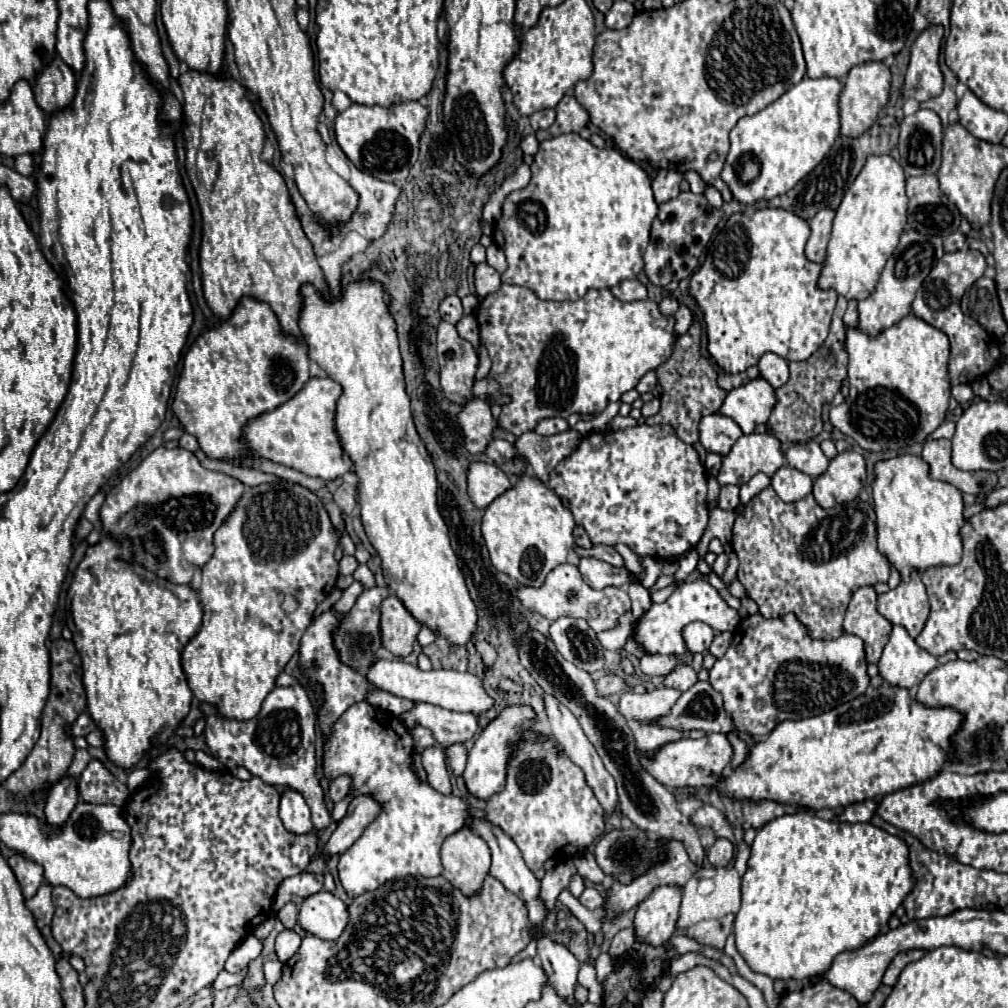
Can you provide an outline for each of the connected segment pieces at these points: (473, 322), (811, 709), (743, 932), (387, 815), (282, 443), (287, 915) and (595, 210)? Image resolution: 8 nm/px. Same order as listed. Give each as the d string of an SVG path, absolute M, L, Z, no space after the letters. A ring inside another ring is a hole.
M465 315L457 325L457 331L463 339L471 341L475 347L479 347L479 325L477 325L477 319L475 315Z
M755 613L745 617L733 631L733 641L727 653L717 659L709 671L709 683L723 695L725 709L733 721L737 721L739 729L745 729L753 737L767 737L783 721L815 717L829 711L829 707L863 695L869 685L865 645L851 633L843 633L839 639L831 641L813 639L809 629L797 619L795 613L787 613L775 619L765 619L761 613Z
M795 813L795 815L783 815L767 825L763 825L757 831L757 837L751 845L751 857L747 865L747 873L741 879L741 909L735 915L735 943L741 953L741 957L749 963L749 967L757 973L763 973L771 979L805 979L823 975L835 955L841 951L851 951L863 947L867 941L871 941L891 919L893 911L903 903L903 899L911 893L915 887L913 871L909 865L909 847L901 837L889 835L887 831L871 825L871 823L839 823L839 821L825 821L821 817L809 815L809 813Z
M359 701L351 705L331 727L331 735L323 739L323 773L329 781L349 775L351 777L351 789L349 795L371 795L381 811L379 815L365 827L363 835L351 845L341 857L339 857L339 881L345 889L345 893L353 899L367 891L375 891L387 881L409 877L409 875L423 875L423 877L437 877L441 875L441 861L439 861L439 849L441 843L457 833L461 825L469 817L469 807L461 797L455 795L441 795L435 789L431 789L429 783L421 781L415 775L413 769L413 737L405 723L387 713L377 711L367 701Z
M311 377L307 385L273 413L263 413L245 427L251 449L273 463L287 465L309 477L333 481L353 469L353 461L335 433L335 405L343 389L329 377Z
M289 901L289 903L285 903L285 905L279 909L277 917L279 917L279 921L281 921L287 929L293 929L295 923L297 923L297 913L299 913L297 905L295 905L293 901Z
M569 133L569 135L559 135L547 141L541 141L539 151L535 155L535 161L531 165L533 171L533 179L531 183L521 189L521 191L513 191L507 195L505 203L503 203L503 215L501 219L493 225L493 243L497 247L503 249L503 253L507 255L507 263L509 269L501 275L503 283L509 285L521 285L521 287L529 287L539 299L545 301L577 301L581 299L589 289L605 289L605 287L615 287L619 281L623 279L633 279L643 271L643 253L649 245L649 231L651 231L651 223L659 213L659 207L653 199L653 191L651 191L651 179L649 175L629 157L625 157L623 153L619 153L617 149L597 149L593 147L589 141L581 139L577 133Z

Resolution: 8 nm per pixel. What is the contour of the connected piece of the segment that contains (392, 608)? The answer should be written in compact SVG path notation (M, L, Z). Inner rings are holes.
M391 593L381 605L381 645L395 657L407 657L413 653L417 633L421 625L413 615L401 605L401 601Z

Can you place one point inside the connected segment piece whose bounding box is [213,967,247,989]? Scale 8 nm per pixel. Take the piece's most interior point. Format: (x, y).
(225, 980)

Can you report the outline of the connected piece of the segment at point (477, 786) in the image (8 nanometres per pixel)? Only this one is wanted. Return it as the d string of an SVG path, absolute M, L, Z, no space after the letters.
M507 707L477 739L473 749L469 751L469 759L467 759L467 769L463 773L465 785L469 789L469 793L477 799L487 801L489 797L493 797L495 793L499 793L505 787L505 763L509 759L511 753L511 743L517 741L519 737L525 739L533 739L537 737L533 729L523 729L521 725L531 723L535 717L535 713L529 707Z

